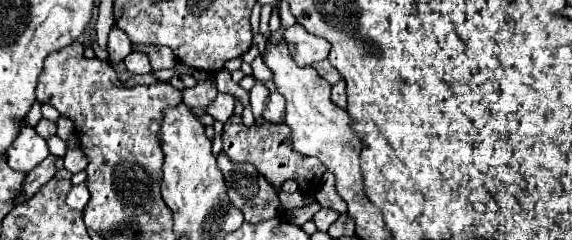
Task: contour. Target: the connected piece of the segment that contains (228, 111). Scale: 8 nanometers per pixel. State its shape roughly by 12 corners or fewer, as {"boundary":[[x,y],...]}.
{"boundary":[[218,93],[208,105],[216,121],[226,123],[234,115],[234,95]]}

